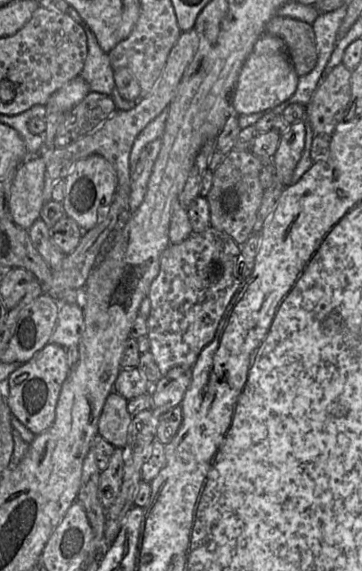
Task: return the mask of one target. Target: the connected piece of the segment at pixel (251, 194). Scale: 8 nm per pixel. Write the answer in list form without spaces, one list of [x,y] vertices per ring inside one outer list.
[[[233,149],[213,171],[213,182],[206,196],[209,203],[209,226],[227,233],[238,245],[243,245],[256,222],[264,188],[260,181],[262,161],[251,150]]]

